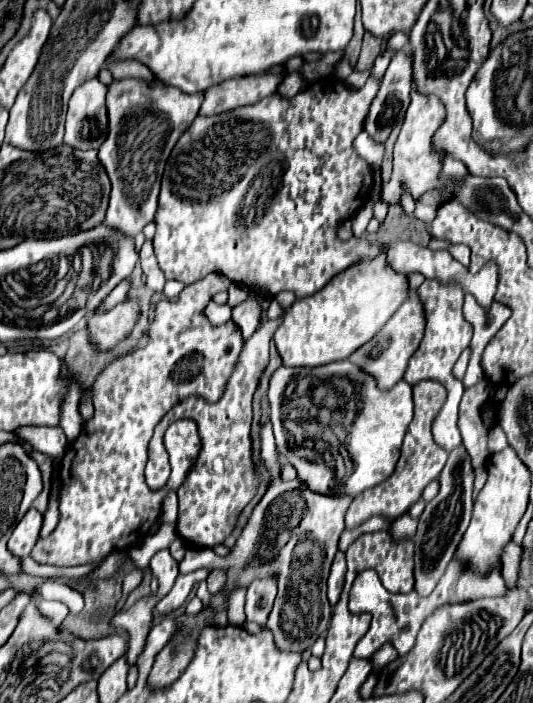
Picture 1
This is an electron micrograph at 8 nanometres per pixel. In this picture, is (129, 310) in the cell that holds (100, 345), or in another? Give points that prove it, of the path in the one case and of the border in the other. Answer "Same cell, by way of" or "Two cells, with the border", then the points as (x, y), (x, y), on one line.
Same cell, by way of (118, 329)

